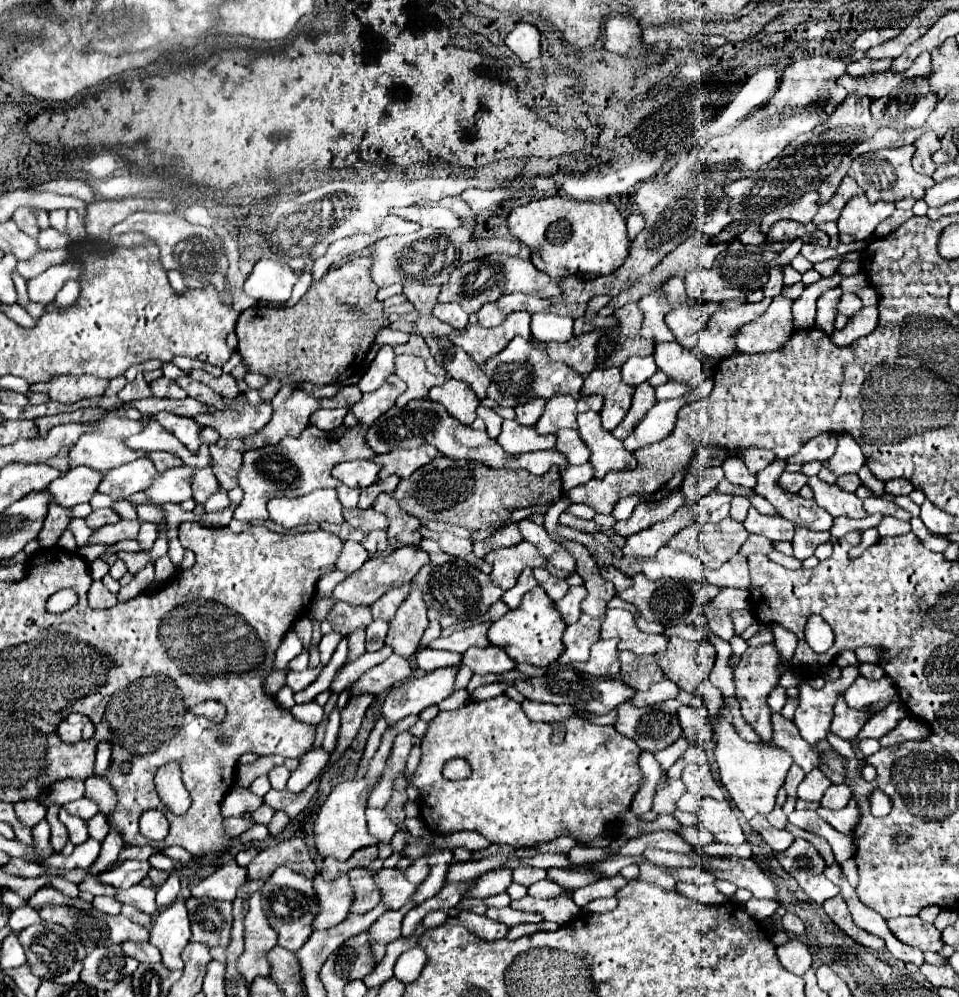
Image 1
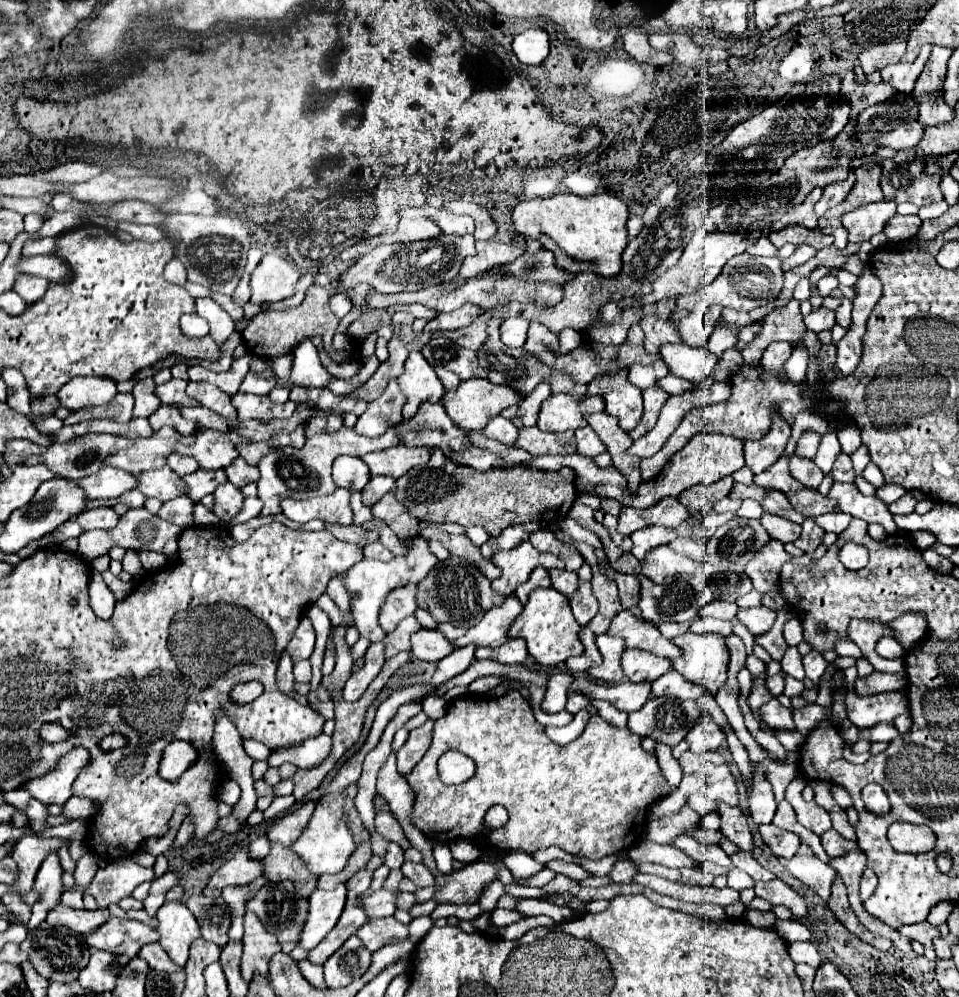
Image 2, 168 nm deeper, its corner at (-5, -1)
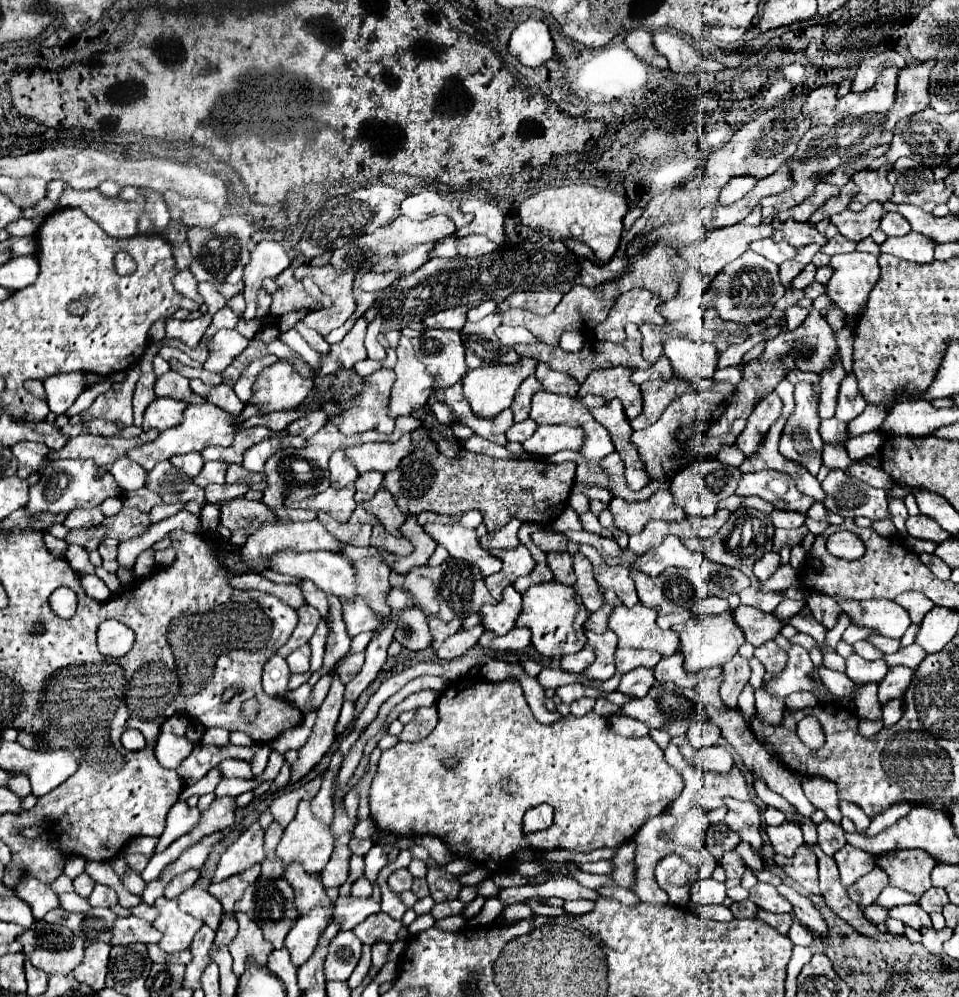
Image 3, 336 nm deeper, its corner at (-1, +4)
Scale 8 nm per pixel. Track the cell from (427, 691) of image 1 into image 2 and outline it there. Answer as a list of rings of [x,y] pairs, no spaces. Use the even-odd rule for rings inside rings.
[[[462,646],[462,648],[454,648],[452,654],[448,654],[446,658],[442,658],[438,662],[438,668],[436,668],[436,674],[432,676],[432,686],[440,686],[444,680],[450,680],[458,674],[462,674],[470,662],[474,660],[474,650],[476,646]]]

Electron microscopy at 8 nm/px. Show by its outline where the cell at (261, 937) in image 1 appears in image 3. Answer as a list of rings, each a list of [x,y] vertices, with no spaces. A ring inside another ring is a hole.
[[[236,913],[236,921],[240,929],[236,939],[230,943],[230,955],[234,959],[234,975],[240,977],[246,969],[248,957],[254,957],[258,965],[266,965],[266,959],[274,947],[264,939],[262,929],[246,913]]]

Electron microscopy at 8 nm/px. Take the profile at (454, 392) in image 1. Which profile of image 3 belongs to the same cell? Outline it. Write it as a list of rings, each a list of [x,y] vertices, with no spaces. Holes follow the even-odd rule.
[[[520,359],[518,365],[492,365],[492,367],[478,367],[474,371],[468,371],[462,379],[462,389],[464,389],[464,397],[470,403],[470,409],[476,417],[484,417],[484,419],[494,419],[500,411],[508,409],[514,401],[514,395],[520,387],[520,383],[534,375],[536,371],[536,363],[534,359]]]

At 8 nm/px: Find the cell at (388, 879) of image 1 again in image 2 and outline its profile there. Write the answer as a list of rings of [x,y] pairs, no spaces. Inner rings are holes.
[[[366,890],[362,892],[362,906],[366,906],[366,916],[372,918],[384,918],[392,916],[396,912],[396,894],[388,890]]]

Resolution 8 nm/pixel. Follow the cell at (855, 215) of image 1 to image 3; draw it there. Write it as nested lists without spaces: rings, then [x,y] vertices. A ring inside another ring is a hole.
[[[872,201],[870,205],[866,205],[862,211],[840,211],[836,215],[830,217],[830,221],[838,227],[838,231],[854,241],[860,243],[862,239],[866,239],[874,229],[878,229],[878,221],[884,215],[884,207],[878,201]]]

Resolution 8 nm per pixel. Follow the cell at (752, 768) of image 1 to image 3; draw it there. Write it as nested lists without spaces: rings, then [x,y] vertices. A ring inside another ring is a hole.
[[[766,807],[766,811],[764,811],[766,825],[780,825],[784,819],[786,819],[786,815],[782,811],[778,811],[774,807]]]

